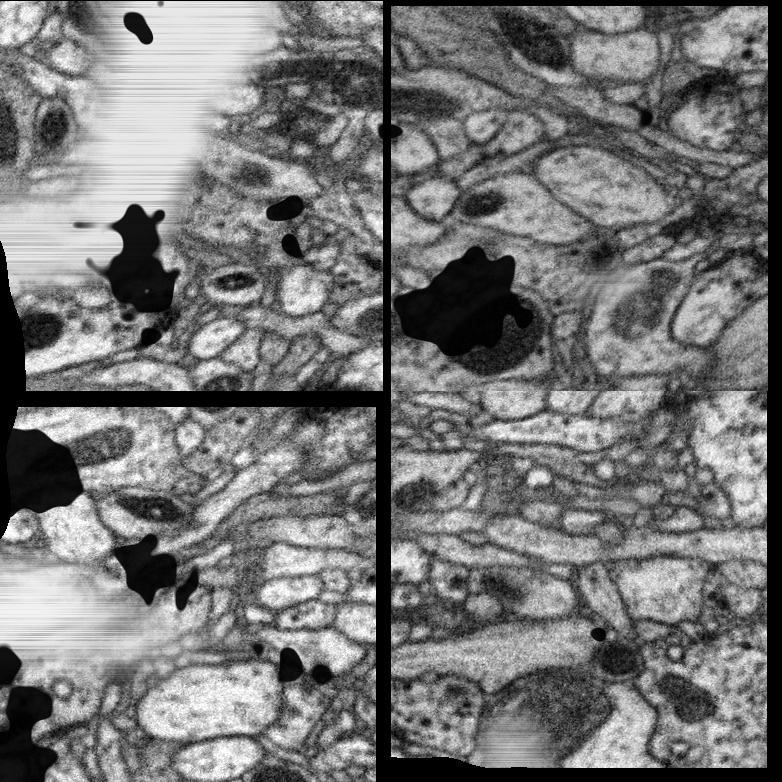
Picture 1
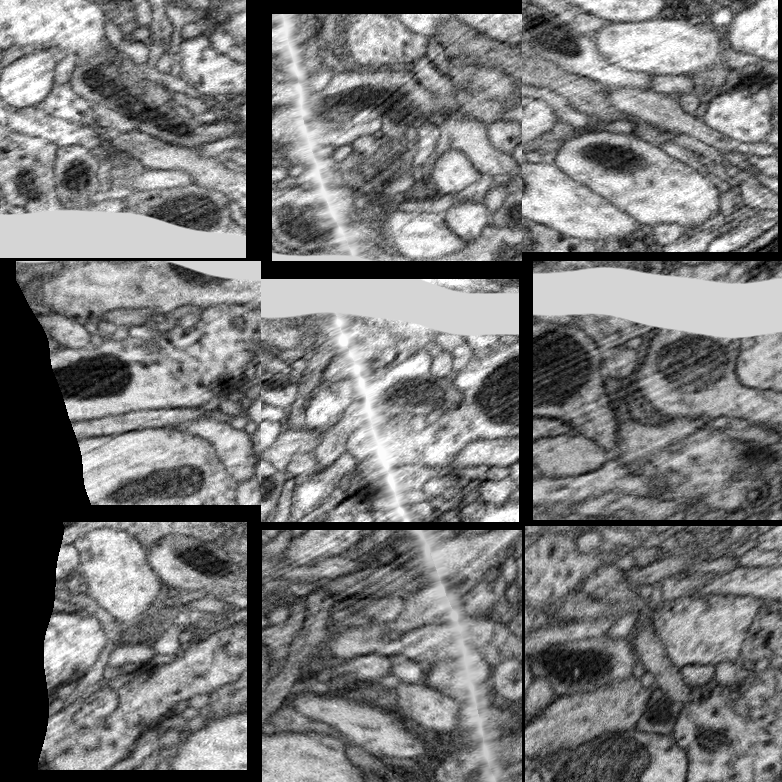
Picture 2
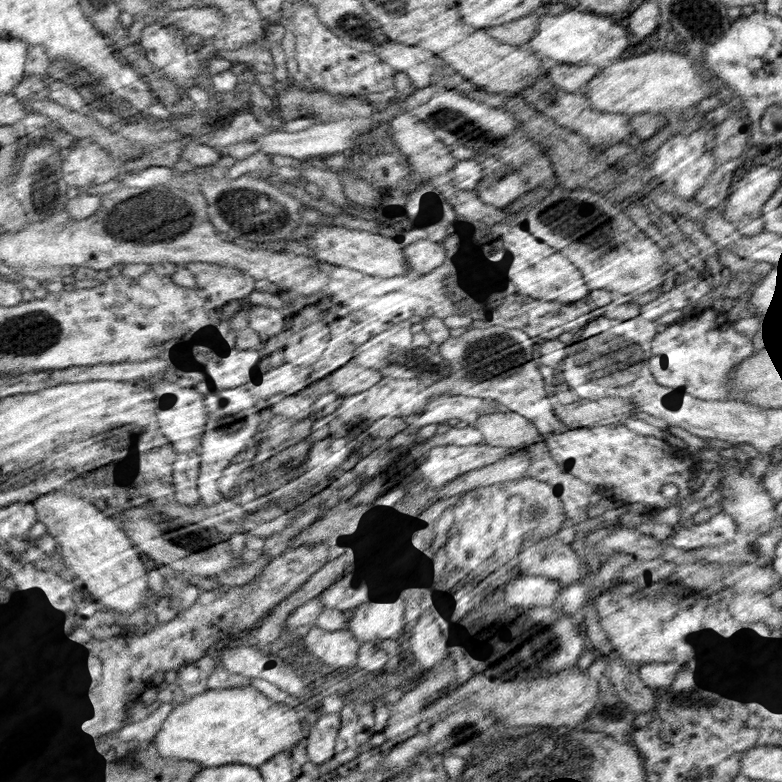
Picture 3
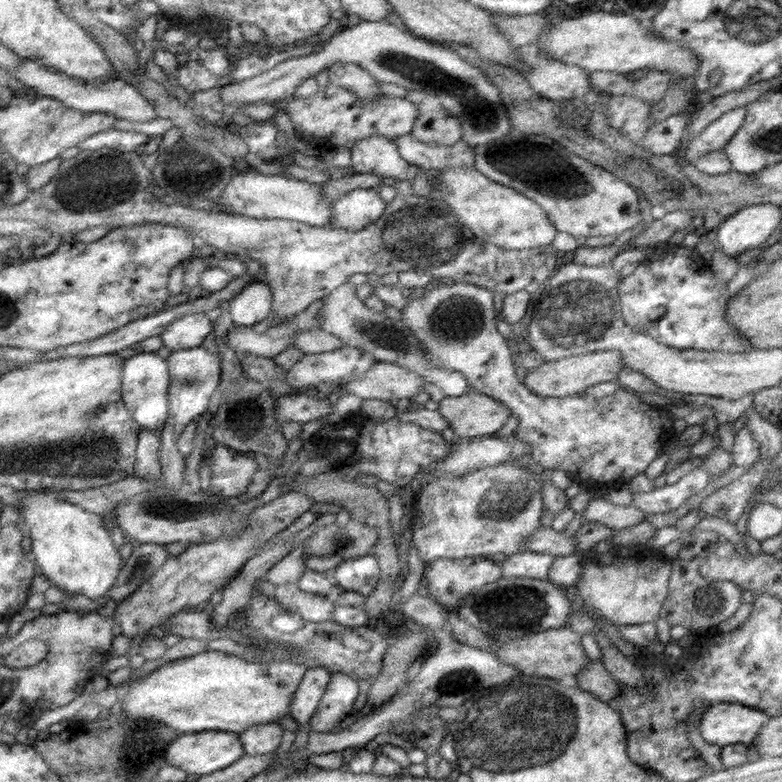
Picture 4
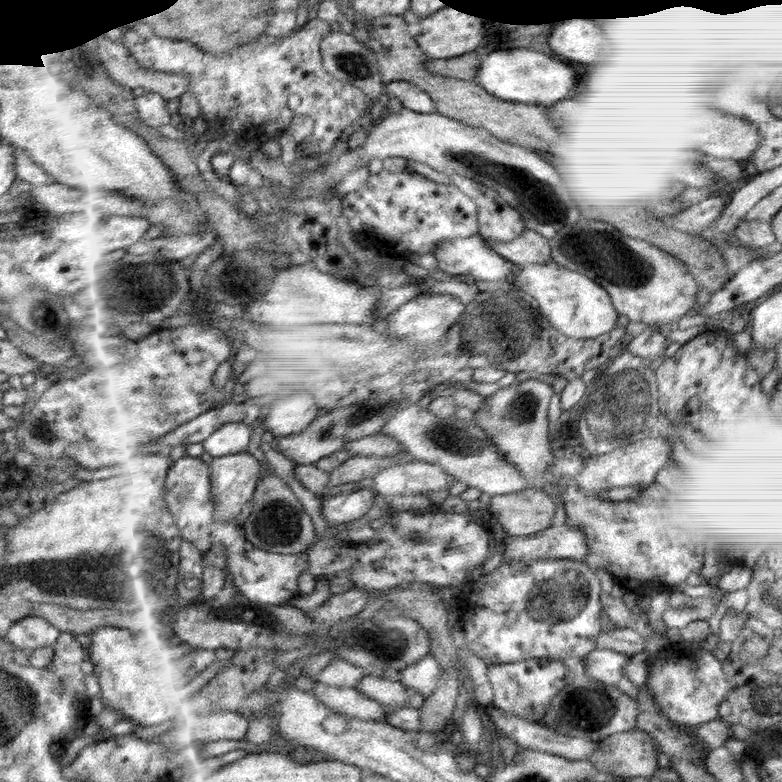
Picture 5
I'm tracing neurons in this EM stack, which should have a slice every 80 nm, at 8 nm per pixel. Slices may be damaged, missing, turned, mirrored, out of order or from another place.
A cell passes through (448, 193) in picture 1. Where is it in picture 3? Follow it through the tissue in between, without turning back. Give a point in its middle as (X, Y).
(422, 256)

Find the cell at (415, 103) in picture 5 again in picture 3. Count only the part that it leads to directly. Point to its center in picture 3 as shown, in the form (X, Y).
(420, 65)

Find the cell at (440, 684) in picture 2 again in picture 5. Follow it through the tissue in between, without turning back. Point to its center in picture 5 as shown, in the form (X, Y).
(422, 678)

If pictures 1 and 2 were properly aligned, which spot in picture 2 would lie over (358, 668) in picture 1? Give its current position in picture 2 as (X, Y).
(430, 755)

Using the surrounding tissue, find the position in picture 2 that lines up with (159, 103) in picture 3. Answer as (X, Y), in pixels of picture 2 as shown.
(194, 109)

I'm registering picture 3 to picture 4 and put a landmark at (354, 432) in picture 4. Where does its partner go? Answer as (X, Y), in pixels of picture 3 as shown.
(395, 459)

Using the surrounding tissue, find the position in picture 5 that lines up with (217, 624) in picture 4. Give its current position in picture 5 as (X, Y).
(263, 727)

